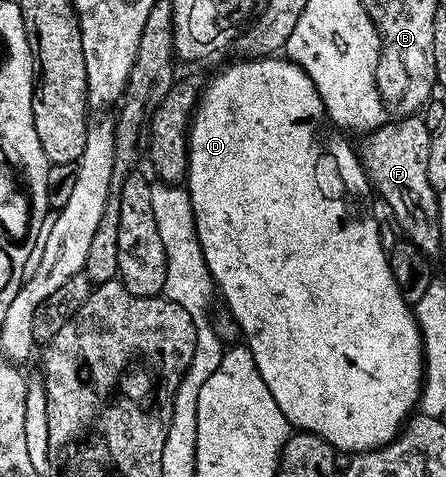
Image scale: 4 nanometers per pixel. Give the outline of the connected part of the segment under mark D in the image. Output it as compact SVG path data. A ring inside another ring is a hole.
M272 57L264 59L254 59L252 61L237 61L233 63L226 71L221 71L213 80L204 88L203 94L200 96L196 105L196 110L192 114L191 122L188 128L189 142L189 170L187 176L187 190L189 200L191 201L191 209L195 213L195 229L197 230L197 240L203 249L203 257L205 264L209 270L209 276L213 278L216 290L221 291L221 295L225 298L228 314L231 316L234 324L238 328L249 334L247 346L249 352L255 357L255 365L259 369L259 373L263 377L263 381L267 381L267 389L271 389L271 397L275 397L275 405L279 405L279 409L283 413L283 417L287 417L287 421L298 432L308 433L310 435L318 435L323 441L327 441L338 452L344 453L360 453L363 451L375 451L379 447L388 447L398 435L401 434L407 420L414 414L415 408L418 406L421 398L421 388L425 377L425 347L421 343L421 327L417 324L417 316L414 308L405 300L403 293L399 289L399 285L395 281L395 277L391 273L391 265L387 252L380 244L380 222L378 217L369 212L369 207L365 204L365 198L371 195L371 184L368 175L365 174L364 167L358 152L348 143L346 136L341 133L333 133L337 135L325 135L331 131L331 124L327 118L327 112L323 101L319 97L319 93L315 89L315 85L311 81L311 77L307 77L307 73L297 63L290 63L285 57Z

